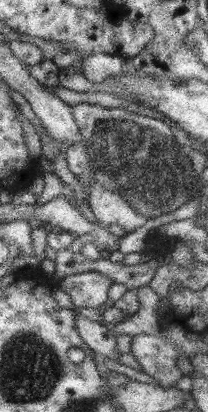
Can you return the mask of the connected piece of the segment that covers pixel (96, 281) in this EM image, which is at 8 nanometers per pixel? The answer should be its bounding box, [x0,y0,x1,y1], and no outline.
[57,272,113,308]

